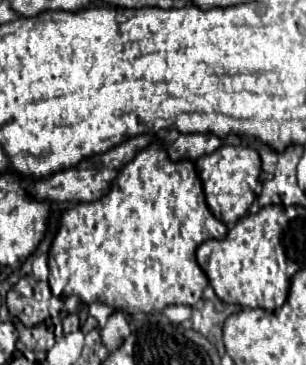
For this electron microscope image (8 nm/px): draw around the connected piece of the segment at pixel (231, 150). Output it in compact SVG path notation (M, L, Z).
M220 145L214 153L208 153L196 161L196 169L206 193L206 203L216 219L222 223L236 223L248 213L250 205L256 201L256 189L260 185L260 163L258 151L242 145Z

